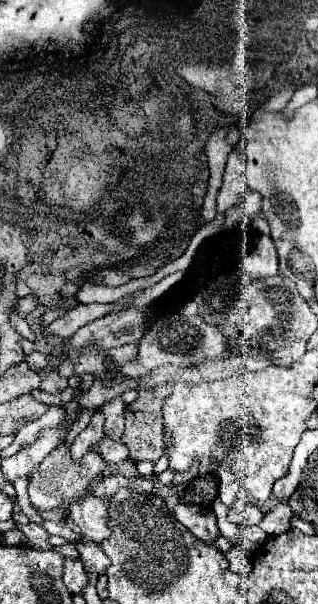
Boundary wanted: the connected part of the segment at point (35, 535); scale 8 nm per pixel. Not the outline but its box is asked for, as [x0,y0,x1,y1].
[17,524,51,550]

